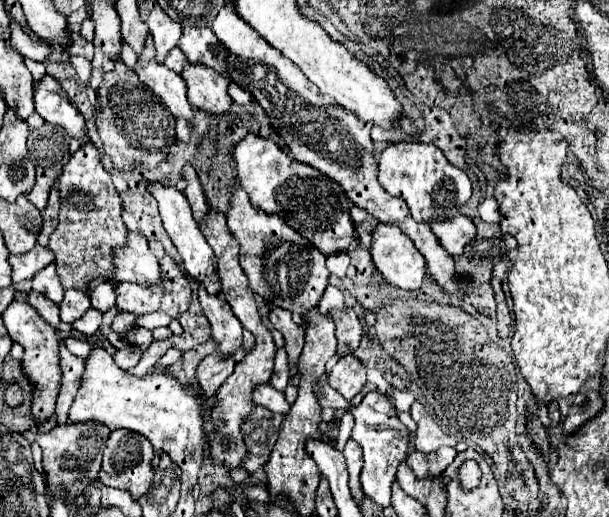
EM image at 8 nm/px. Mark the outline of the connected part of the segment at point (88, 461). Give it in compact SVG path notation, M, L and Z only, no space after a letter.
M93 420L83 422L83 424L57 424L53 430L47 434L37 436L37 444L43 448L43 468L47 474L47 494L63 498L63 492L71 492L71 496L83 494L85 488L97 480L99 468L101 468L101 458L103 458L103 448L109 438L109 428L105 424L95 424Z

